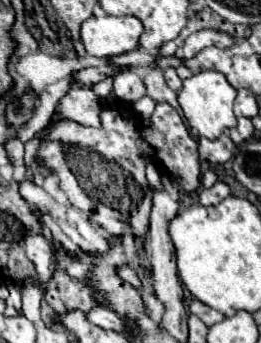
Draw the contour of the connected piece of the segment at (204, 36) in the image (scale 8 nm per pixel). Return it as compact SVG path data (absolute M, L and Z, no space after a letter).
M199 30L195 34L191 34L187 40L185 40L185 46L183 46L183 52L185 52L185 58L191 58L195 56L199 50L207 48L207 46L219 46L219 48L229 48L233 46L235 40L231 34L227 32L221 32L221 30Z

